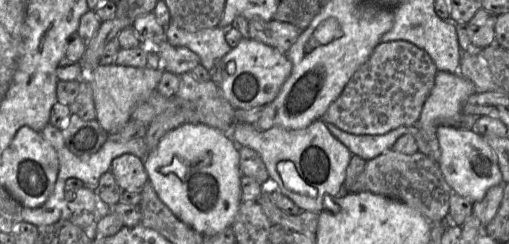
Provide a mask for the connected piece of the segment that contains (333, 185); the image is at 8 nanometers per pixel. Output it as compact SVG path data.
M322 119L296 130L281 126L260 130L254 124L235 122L230 137L236 145L248 146L260 155L270 179L275 181L271 189L280 189L302 211L321 213L325 195L336 197L346 191L346 169L353 154L331 134Z

